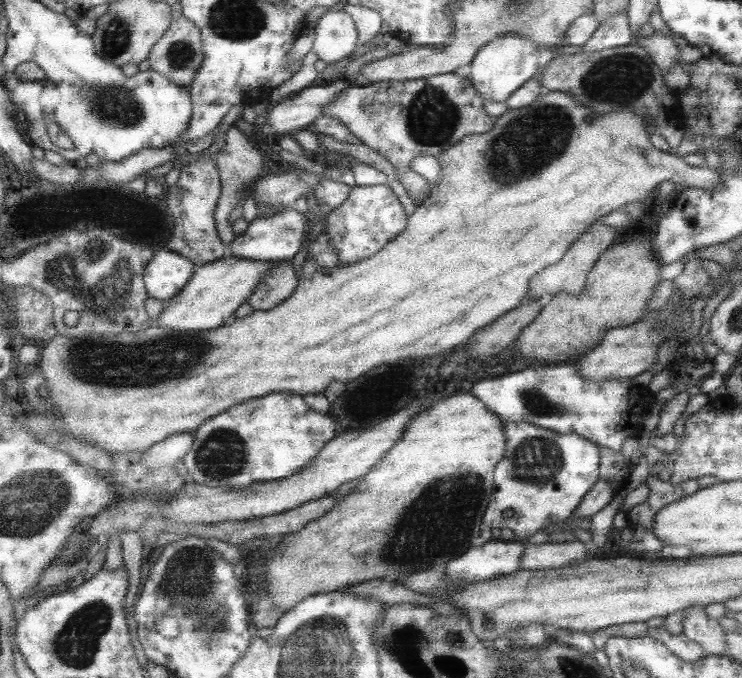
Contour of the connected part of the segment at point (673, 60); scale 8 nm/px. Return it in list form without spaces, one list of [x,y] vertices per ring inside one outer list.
[[[654,30],[652,35],[641,37],[638,45],[646,50],[654,65],[663,74],[669,73],[679,64],[678,45],[671,36],[665,36],[662,32]]]

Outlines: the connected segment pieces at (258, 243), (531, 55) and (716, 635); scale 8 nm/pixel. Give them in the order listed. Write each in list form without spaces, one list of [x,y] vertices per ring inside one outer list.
[[[290,208],[290,209],[288,209],[288,210],[286,210],[286,212],[284,212],[284,213],[283,213],[283,214],[280,214],[280,215],[277,215],[277,216],[274,216],[274,217],[271,217],[271,218],[257,218],[257,219],[256,219],[256,220],[255,220],[255,221],[254,221],[254,222],[252,222],[252,223],[251,223],[251,225],[250,225],[250,228],[248,228],[248,230],[247,230],[247,231],[246,231],[246,232],[245,232],[245,233],[244,233],[244,234],[243,234],[243,235],[240,235],[240,236],[239,236],[239,237],[238,237],[238,238],[236,238],[236,242],[234,242],[234,243],[232,243],[232,256],[234,256],[234,257],[238,257],[238,258],[250,258],[250,259],[252,259],[252,260],[262,260],[262,261],[264,261],[264,262],[271,262],[271,261],[274,261],[274,262],[277,262],[277,261],[292,261],[292,259],[293,259],[293,258],[294,258],[294,256],[296,256],[296,254],[298,254],[298,252],[300,252],[300,250],[302,250],[302,246],[304,246],[304,242],[306,242],[306,238],[309,238],[309,240],[310,240],[310,236],[312,236],[312,234],[311,234],[311,233],[310,233],[310,231],[311,231],[311,226],[312,226],[312,224],[314,224],[314,223],[315,223],[315,221],[312,221],[312,220],[311,220],[311,225],[308,225],[308,223],[307,223],[307,219],[306,219],[306,216],[305,216],[305,215],[304,215],[304,214],[301,214],[301,213],[298,213],[298,212],[297,212],[297,211],[296,211],[296,210],[295,210],[295,209],[294,209],[294,208]]]
[[[506,33],[480,48],[472,60],[471,65],[465,70],[470,82],[483,99],[490,99],[504,103],[522,86],[534,78],[540,68],[545,68],[551,59],[556,56],[552,49],[539,47],[536,43],[520,37],[518,33]]]
[[[694,606],[684,610],[682,634],[708,652],[720,656],[726,650],[726,632],[717,620],[709,618],[704,607]]]

